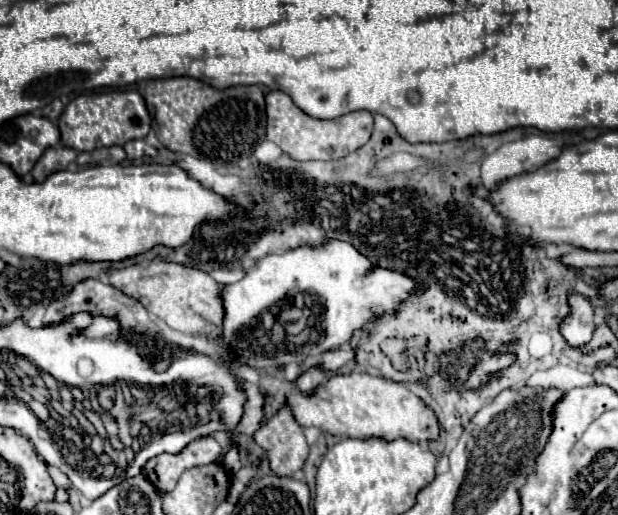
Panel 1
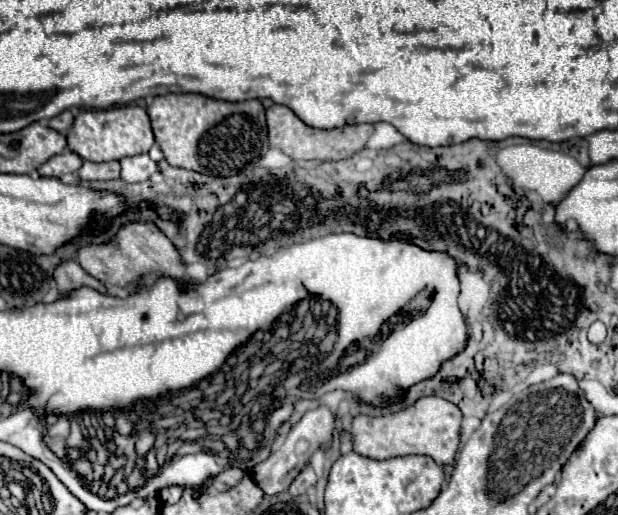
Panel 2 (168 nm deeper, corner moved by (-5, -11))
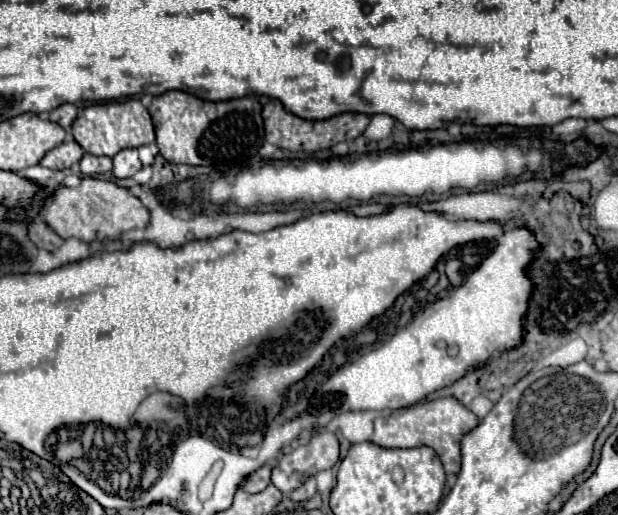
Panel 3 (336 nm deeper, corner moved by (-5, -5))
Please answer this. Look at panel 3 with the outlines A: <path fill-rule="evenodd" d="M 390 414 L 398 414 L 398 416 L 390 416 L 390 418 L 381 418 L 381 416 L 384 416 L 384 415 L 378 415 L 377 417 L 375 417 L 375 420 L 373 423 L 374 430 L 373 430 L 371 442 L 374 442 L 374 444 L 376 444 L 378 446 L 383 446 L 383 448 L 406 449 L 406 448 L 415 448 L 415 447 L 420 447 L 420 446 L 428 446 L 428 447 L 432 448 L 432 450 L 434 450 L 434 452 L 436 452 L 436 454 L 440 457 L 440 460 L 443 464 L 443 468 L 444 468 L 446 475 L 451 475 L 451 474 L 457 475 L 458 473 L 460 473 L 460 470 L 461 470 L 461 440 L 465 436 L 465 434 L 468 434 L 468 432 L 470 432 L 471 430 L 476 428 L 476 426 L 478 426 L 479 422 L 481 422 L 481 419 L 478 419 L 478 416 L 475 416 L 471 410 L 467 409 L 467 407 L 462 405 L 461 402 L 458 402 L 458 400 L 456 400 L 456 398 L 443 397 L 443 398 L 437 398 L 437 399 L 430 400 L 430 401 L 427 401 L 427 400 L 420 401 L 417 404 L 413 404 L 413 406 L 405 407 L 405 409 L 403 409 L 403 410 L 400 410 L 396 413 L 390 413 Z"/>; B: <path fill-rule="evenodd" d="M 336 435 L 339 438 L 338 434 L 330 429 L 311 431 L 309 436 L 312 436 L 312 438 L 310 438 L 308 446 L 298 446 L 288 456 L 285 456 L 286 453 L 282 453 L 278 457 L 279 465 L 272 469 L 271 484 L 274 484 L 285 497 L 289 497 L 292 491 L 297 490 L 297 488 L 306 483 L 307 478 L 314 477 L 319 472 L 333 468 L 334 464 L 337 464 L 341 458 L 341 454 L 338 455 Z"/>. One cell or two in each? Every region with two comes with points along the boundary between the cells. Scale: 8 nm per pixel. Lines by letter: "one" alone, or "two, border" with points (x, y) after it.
A: one
B: one

